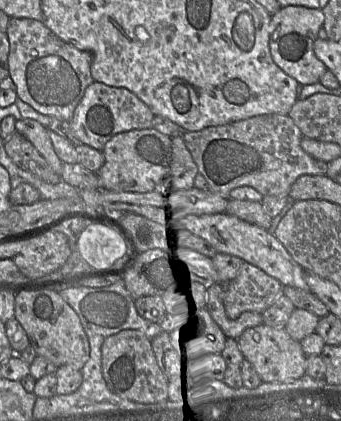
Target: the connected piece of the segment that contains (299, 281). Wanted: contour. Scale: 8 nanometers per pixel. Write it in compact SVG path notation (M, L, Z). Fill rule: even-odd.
M224 212L191 217L187 220L185 229L205 239L216 253L239 257L276 278L283 286L309 290L305 280L305 270L294 260L275 235L267 229Z

